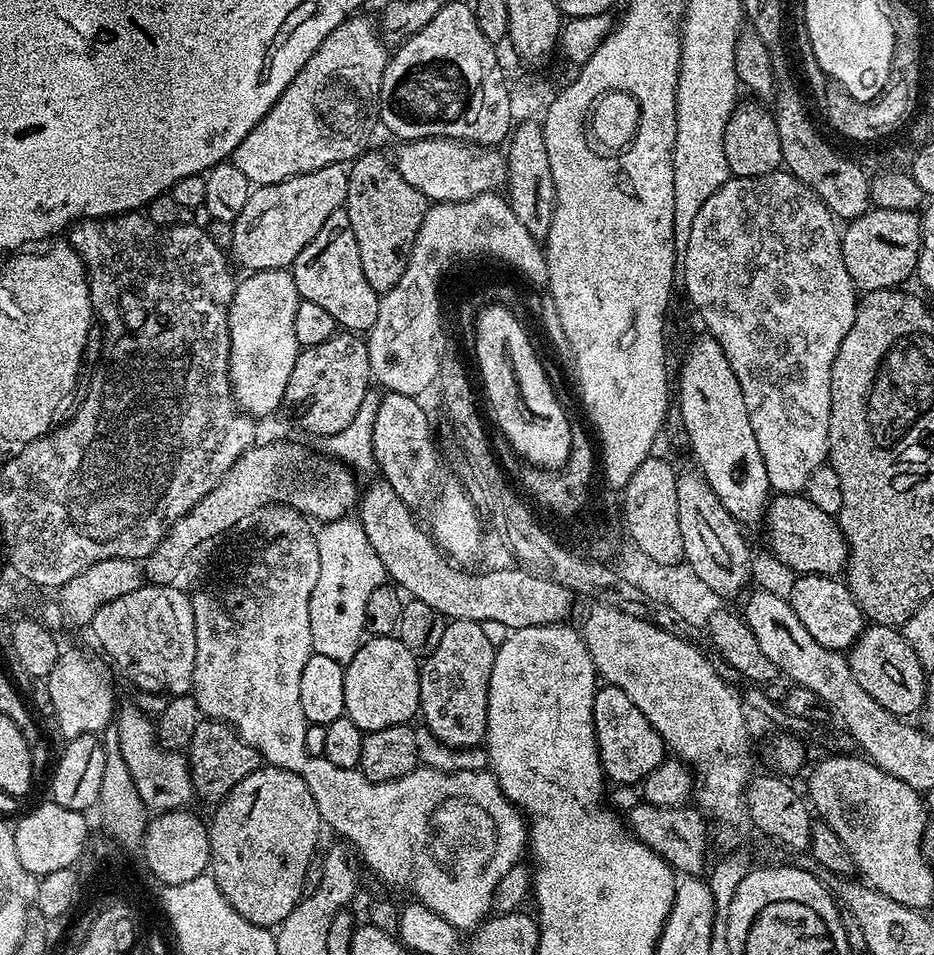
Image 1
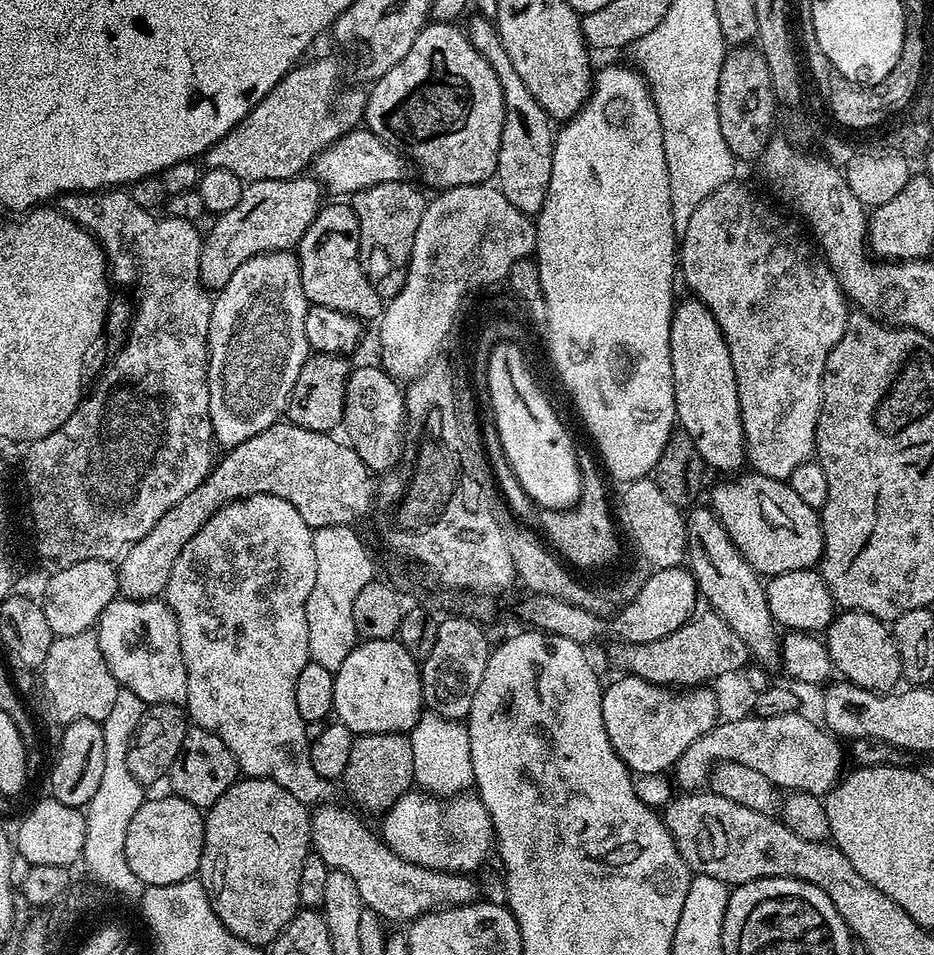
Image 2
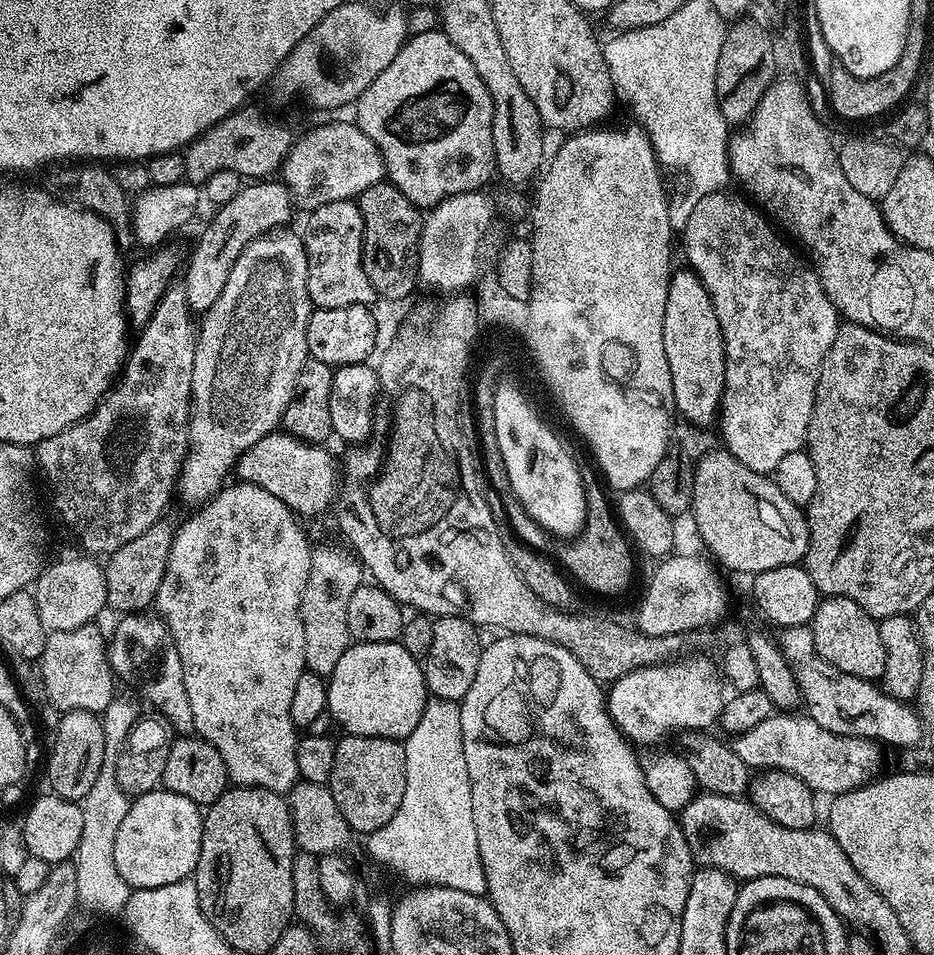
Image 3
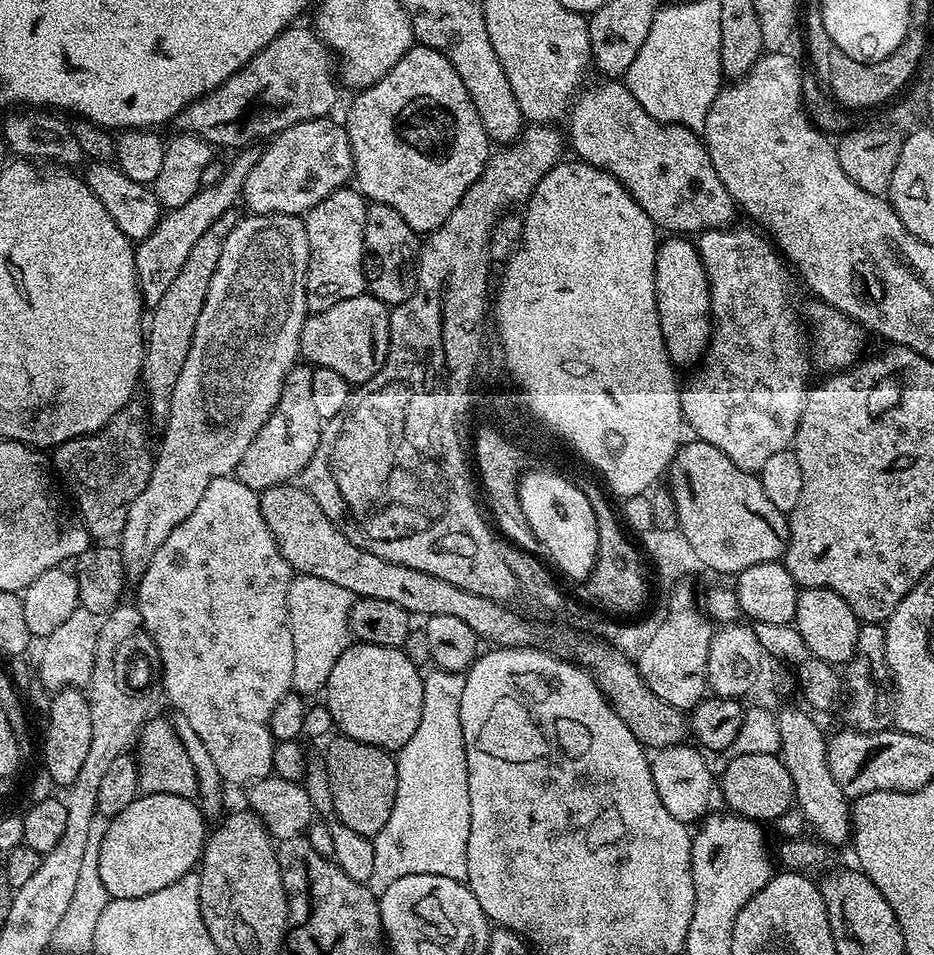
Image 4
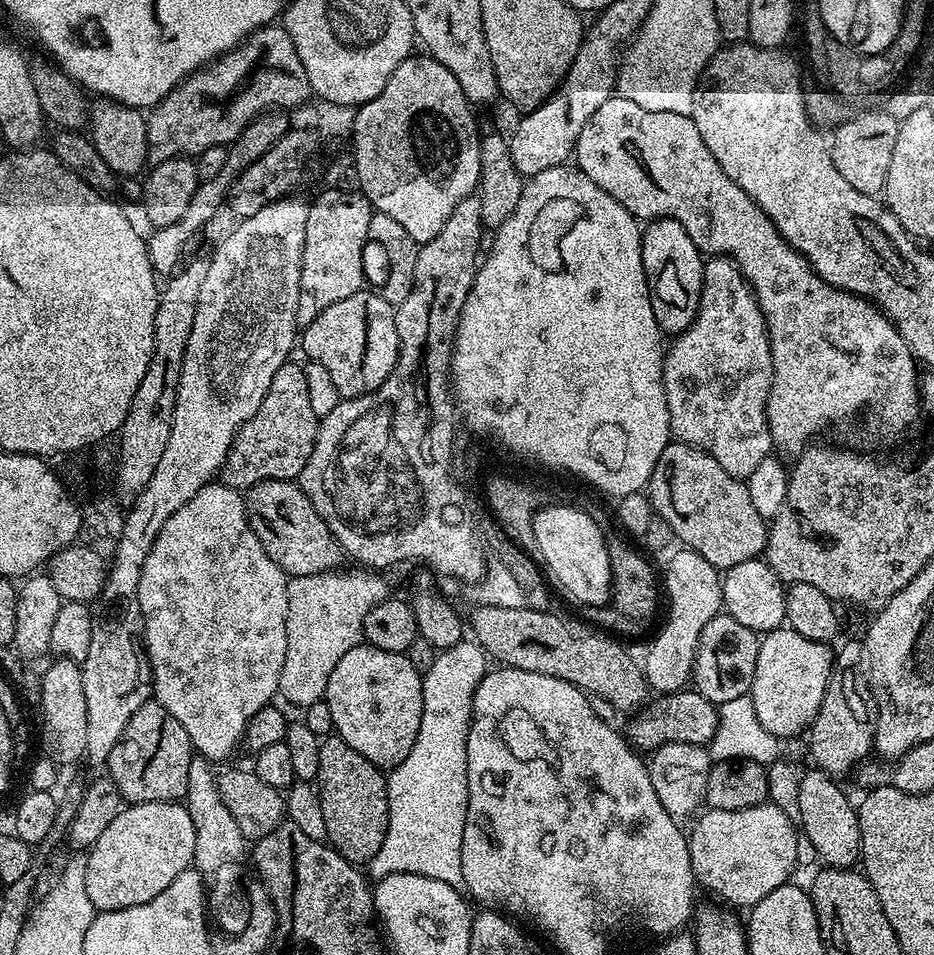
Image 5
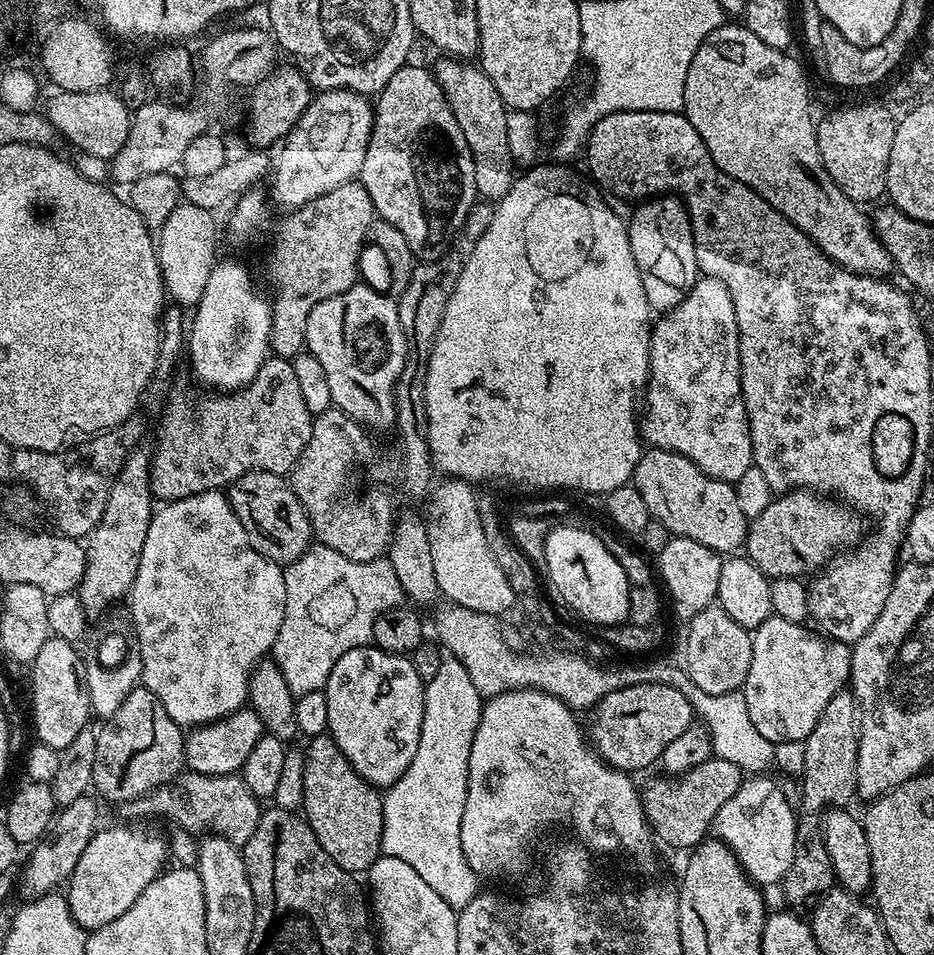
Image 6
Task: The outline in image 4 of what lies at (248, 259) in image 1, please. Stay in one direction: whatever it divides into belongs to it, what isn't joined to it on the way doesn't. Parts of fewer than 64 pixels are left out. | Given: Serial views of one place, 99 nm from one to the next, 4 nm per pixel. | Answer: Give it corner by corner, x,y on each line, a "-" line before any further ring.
235,211
224,214
195,242
194,248
186,257
177,278
163,295
162,300
151,309
150,323
146,328
146,351
142,369
142,388
148,391
147,411
153,421
167,421
170,414
170,398
174,382
178,382
178,374
182,374
182,365
186,363
186,354
190,354
190,342
194,338
194,326
198,326
198,314
202,314
202,306
206,302
206,294
210,290
210,278
214,278
214,270
218,270
218,258
222,258
222,246
238,223

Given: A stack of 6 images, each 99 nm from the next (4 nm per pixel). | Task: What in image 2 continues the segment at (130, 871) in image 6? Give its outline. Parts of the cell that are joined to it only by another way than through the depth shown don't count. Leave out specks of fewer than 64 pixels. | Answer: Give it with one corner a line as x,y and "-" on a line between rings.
167,794
157,800
145,799
142,806
130,818
130,826
126,830
126,862
130,862
130,870
138,874
145,886
166,886
174,882
191,880
200,871
200,859
203,852
204,816
201,809
195,808
181,796

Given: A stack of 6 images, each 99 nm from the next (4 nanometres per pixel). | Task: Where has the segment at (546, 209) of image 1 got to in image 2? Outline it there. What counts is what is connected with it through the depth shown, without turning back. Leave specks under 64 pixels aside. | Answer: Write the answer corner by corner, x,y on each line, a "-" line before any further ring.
479,14
473,17
466,24
468,37
482,54
482,58
486,58
486,62
490,62
490,66
498,74
504,99
502,142
498,146
498,166
494,180
507,201
532,218
542,210
542,202
546,202
546,190
550,186
554,121
546,114
546,110
542,110
542,106
538,106
534,94
526,90
526,82
518,78
518,70
514,70
514,62
510,62
506,46
502,46
502,38
495,23

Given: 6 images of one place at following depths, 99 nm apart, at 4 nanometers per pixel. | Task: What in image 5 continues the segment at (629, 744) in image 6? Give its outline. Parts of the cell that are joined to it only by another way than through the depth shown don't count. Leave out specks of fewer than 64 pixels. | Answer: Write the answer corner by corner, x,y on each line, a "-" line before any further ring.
695,690
660,694
655,699
647,706
641,707
629,719
633,720
628,724
626,736
633,748
655,750
670,742
686,742
687,744
703,744
705,746
711,743
719,724
717,705
708,701
700,692

